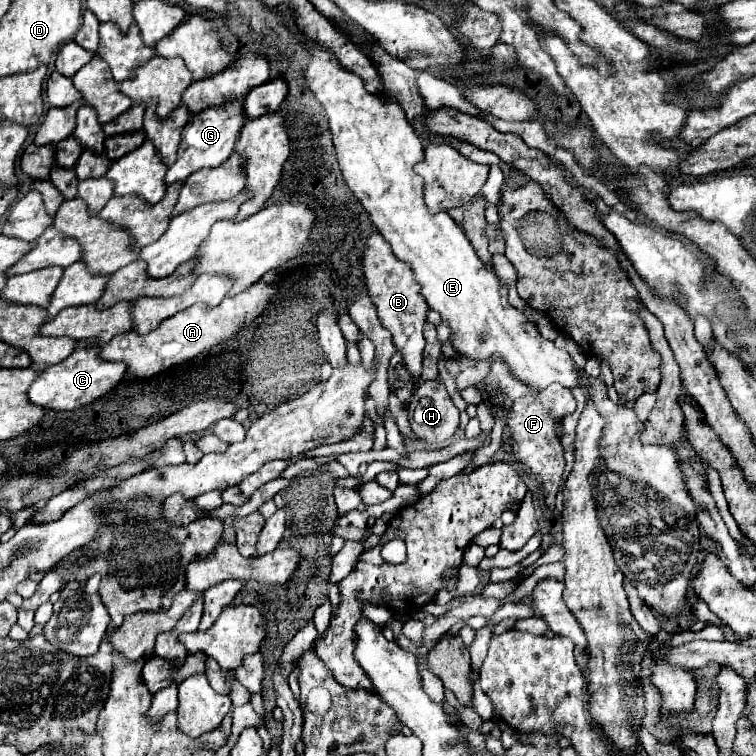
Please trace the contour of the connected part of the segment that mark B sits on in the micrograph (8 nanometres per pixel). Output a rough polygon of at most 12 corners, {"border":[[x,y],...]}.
{"border":[[379,233],[361,271],[381,325],[415,385],[427,303]]}

